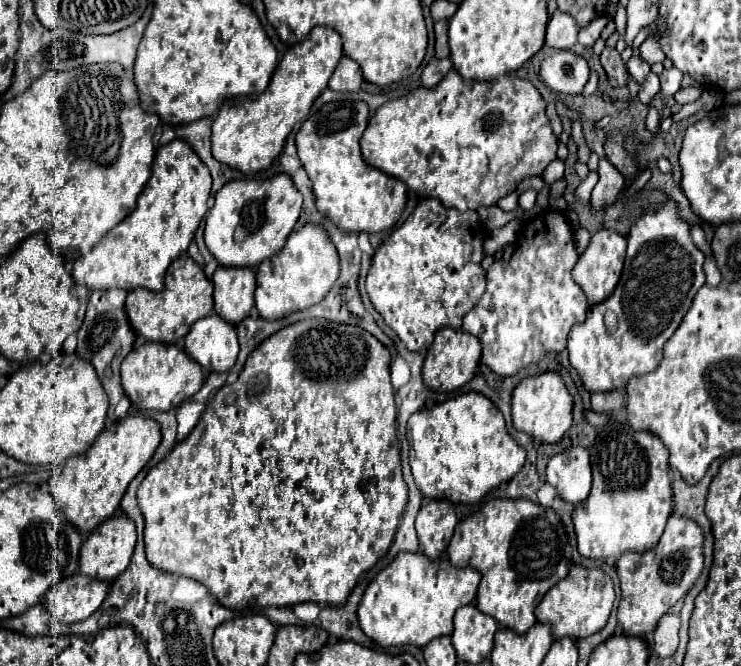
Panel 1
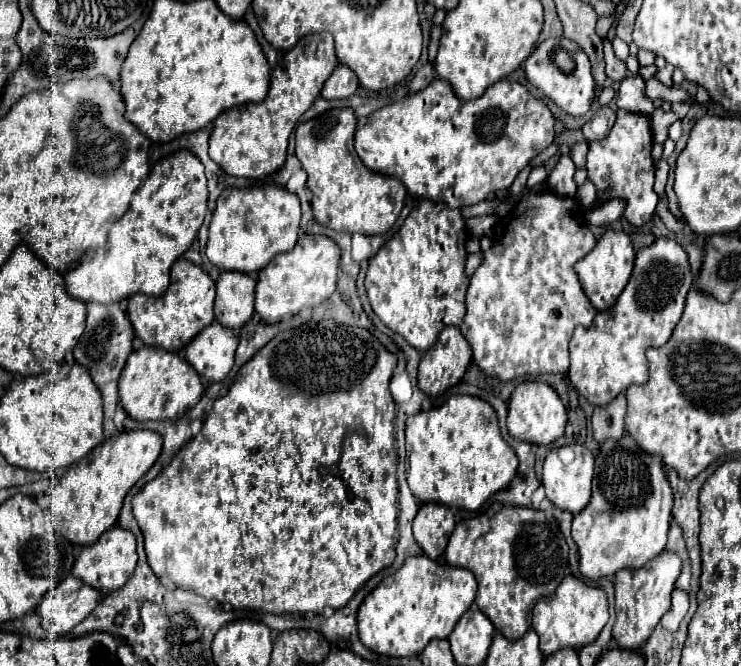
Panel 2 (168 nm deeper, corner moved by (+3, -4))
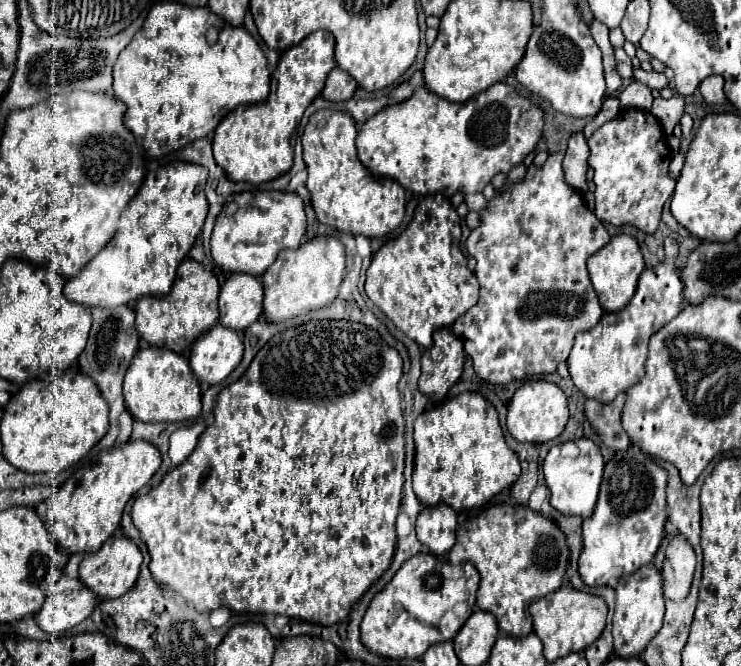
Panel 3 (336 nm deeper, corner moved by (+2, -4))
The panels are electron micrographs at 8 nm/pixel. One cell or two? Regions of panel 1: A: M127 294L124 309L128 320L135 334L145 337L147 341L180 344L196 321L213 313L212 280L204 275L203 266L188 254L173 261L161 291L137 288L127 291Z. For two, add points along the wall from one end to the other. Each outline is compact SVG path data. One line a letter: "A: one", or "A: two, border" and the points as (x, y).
A: one

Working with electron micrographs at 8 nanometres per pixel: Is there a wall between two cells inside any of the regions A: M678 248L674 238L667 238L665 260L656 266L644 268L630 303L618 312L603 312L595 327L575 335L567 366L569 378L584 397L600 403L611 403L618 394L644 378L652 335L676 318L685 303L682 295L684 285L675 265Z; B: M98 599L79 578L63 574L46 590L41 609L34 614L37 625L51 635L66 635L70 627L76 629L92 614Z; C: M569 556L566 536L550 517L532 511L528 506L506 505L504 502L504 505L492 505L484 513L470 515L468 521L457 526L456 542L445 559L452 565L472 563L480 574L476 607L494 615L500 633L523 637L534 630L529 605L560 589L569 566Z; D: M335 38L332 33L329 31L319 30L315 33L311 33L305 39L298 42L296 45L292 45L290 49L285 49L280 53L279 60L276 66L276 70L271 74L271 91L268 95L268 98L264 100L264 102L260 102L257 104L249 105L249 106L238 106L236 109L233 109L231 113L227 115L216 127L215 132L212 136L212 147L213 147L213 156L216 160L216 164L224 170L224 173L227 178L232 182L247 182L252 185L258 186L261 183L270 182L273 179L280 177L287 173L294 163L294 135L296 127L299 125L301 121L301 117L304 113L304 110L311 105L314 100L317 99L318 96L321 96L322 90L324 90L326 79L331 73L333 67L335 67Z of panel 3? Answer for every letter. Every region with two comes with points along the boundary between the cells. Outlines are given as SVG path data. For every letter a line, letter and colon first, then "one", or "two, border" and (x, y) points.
A: one
B: one
C: one
D: one

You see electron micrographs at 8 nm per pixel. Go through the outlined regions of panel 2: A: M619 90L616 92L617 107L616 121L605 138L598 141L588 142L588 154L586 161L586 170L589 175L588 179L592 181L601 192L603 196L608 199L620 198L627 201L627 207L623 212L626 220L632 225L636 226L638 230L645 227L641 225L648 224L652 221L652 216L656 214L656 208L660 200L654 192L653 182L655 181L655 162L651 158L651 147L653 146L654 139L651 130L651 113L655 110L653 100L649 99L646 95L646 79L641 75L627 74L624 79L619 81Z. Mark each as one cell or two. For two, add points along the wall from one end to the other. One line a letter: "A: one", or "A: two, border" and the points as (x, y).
A: two, border (618, 109), (622, 108), (649, 116)

